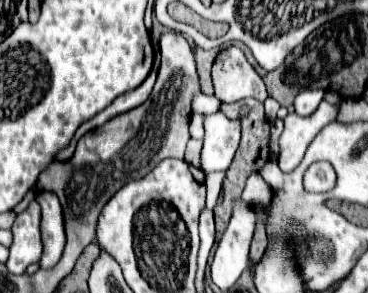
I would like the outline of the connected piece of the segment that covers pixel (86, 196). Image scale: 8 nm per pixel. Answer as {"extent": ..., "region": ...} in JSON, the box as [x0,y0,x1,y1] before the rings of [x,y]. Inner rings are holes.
{"extent":[38,33,200,249],"region":[[[164,33],[160,39],[160,55],[162,55],[162,65],[158,71],[158,79],[154,85],[154,91],[150,99],[146,99],[140,107],[122,113],[114,119],[110,119],[106,125],[88,131],[76,145],[76,151],[70,159],[70,163],[50,163],[46,173],[40,175],[38,179],[38,189],[44,191],[54,191],[62,203],[62,211],[64,211],[64,231],[66,231],[66,245],[64,249],[84,249],[90,243],[96,243],[96,225],[98,225],[98,217],[104,209],[104,205],[112,199],[112,195],[116,191],[120,191],[126,183],[130,183],[132,179],[142,179],[144,175],[148,175],[156,163],[176,157],[176,159],[184,159],[184,151],[186,151],[186,143],[190,141],[190,115],[192,115],[192,99],[194,95],[200,93],[200,79],[198,79],[198,71],[196,71],[196,59],[194,59],[194,51],[190,47],[190,43],[186,41],[184,35],[180,33]]]}

